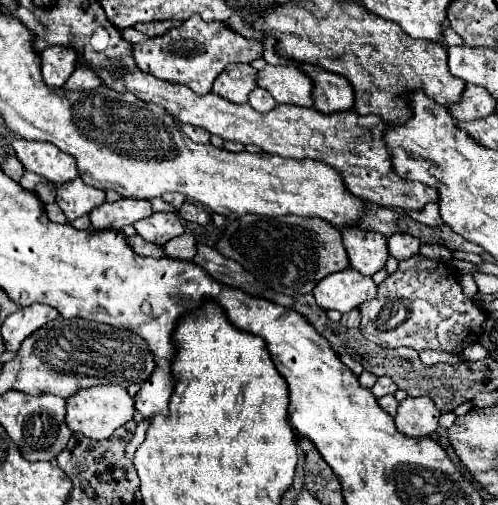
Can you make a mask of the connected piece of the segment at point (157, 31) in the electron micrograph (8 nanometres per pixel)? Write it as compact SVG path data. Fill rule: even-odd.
M166 20L166 22L150 22L150 24L136 24L134 28L136 30L140 30L140 32L144 32L146 36L162 36L162 34L166 34L170 28L174 28L174 26L178 26L180 22L170 22L170 20Z

